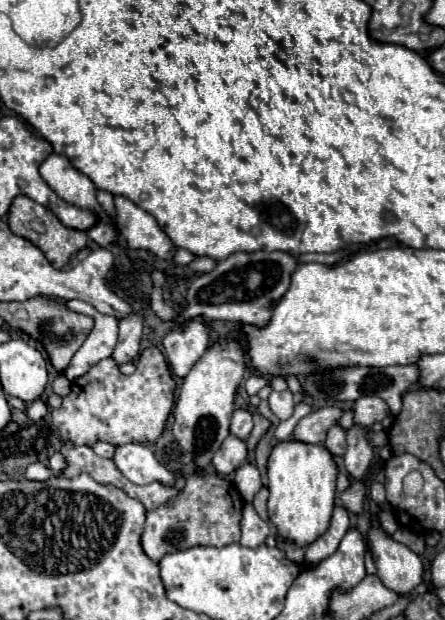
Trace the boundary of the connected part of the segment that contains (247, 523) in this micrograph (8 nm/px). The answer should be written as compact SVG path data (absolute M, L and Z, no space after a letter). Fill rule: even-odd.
M244 504L244 510L242 510L242 520L240 520L240 528L242 528L242 538L240 538L240 544L242 546L248 546L248 548L256 548L260 546L268 532L270 532L270 526L266 520L262 520L256 510L252 508L252 504Z

